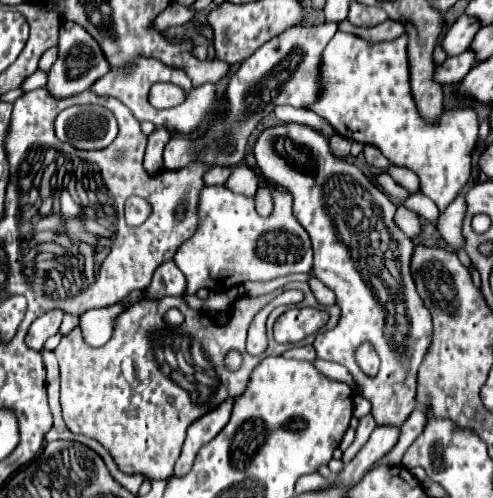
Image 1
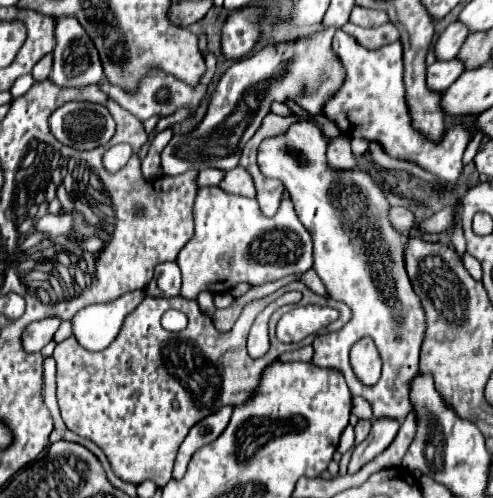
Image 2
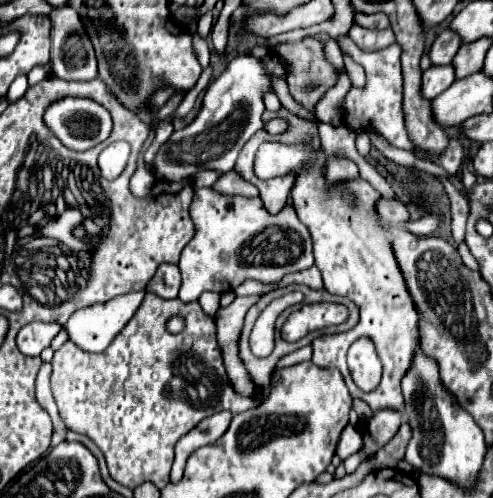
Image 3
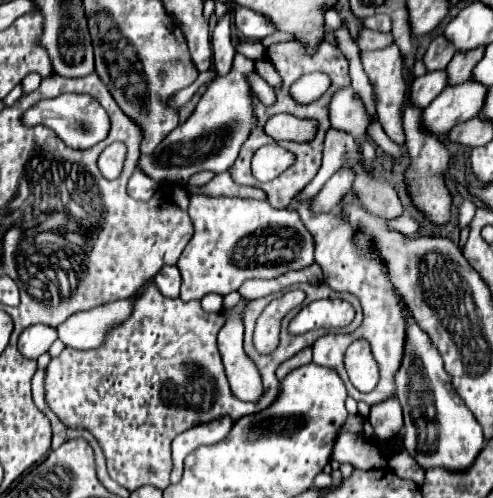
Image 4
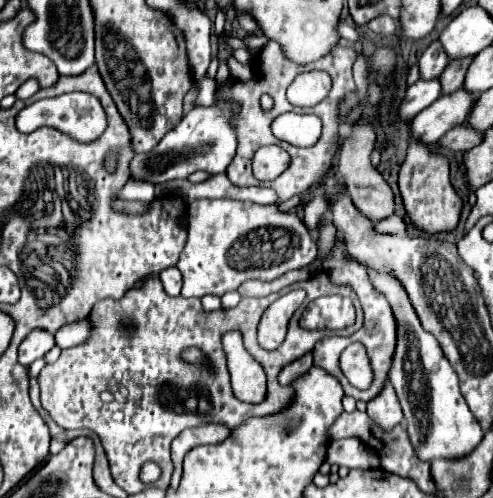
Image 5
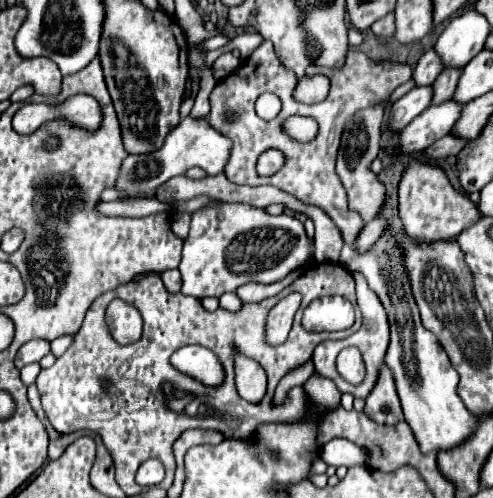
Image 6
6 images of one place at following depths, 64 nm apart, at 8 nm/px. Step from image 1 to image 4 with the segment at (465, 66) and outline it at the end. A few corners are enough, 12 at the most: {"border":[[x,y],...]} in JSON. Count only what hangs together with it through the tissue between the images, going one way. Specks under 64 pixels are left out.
{"border":[[446,70],[414,80],[410,98],[426,108],[446,86]]}

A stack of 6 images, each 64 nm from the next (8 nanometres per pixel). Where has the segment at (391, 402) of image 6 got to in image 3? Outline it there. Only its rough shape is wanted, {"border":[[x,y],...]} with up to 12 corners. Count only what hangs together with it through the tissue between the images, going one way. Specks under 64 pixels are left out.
{"border":[[394,410],[374,412],[362,450],[344,461],[355,472],[368,456],[388,444],[402,424]]}

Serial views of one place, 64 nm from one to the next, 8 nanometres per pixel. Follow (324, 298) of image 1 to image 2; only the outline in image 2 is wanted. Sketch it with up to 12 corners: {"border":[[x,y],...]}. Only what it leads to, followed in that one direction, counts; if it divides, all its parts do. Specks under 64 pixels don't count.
{"border":[[314,270],[302,276],[314,294],[328,298],[328,290]]}

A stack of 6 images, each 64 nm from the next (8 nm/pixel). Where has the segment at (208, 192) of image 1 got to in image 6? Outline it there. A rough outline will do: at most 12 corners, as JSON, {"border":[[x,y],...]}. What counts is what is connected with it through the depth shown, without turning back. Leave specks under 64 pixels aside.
{"border":[[192,212],[182,294],[272,284],[314,244],[296,216]]}

